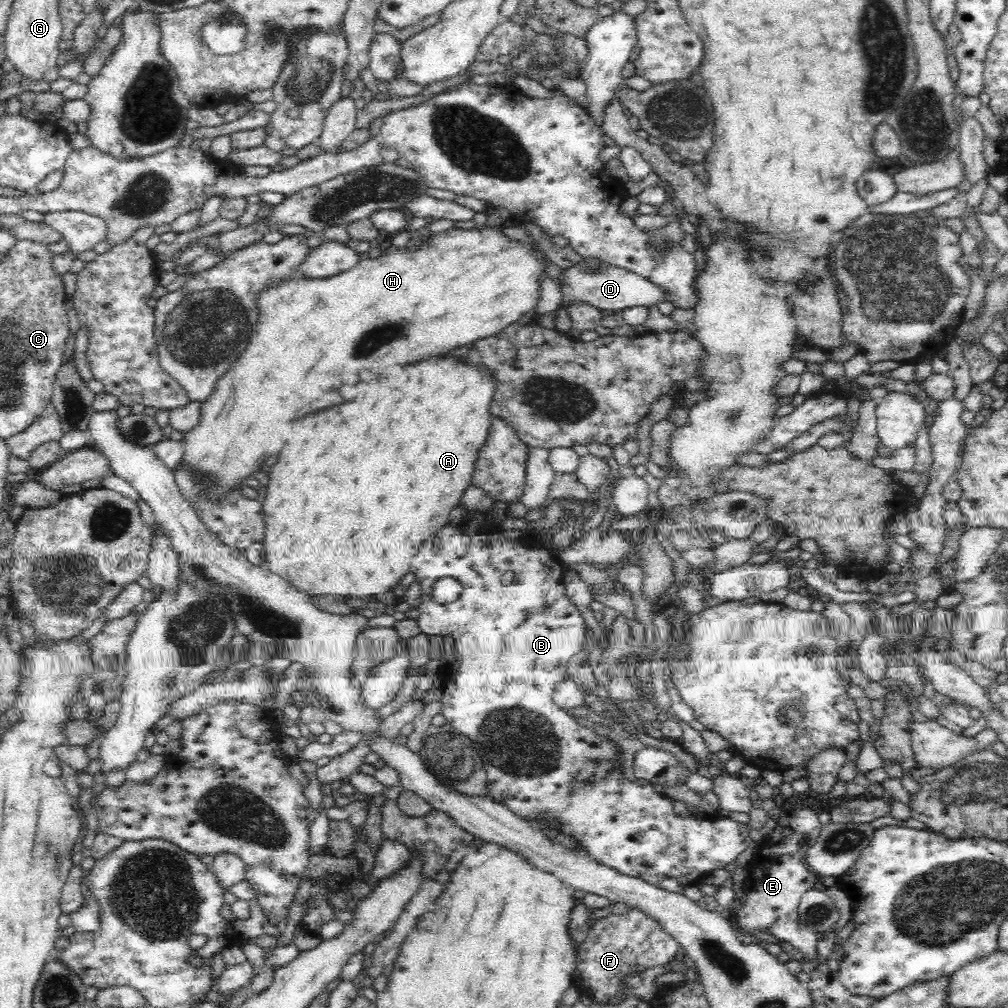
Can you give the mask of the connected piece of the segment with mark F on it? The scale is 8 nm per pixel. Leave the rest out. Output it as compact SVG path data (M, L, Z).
M637 909L608 914L594 922L584 942L577 946L576 970L572 984L581 996L591 996L595 1003L609 1004L616 998L618 984L634 970L648 970L672 962L678 953L679 942L651 916Z

